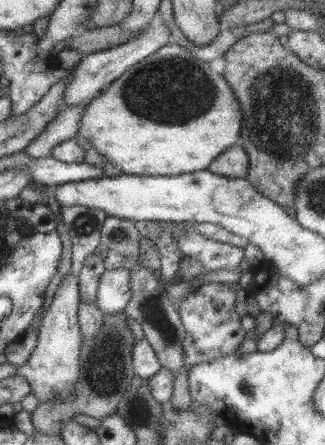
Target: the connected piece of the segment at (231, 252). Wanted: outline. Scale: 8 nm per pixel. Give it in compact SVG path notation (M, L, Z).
M188 230L187 237L182 234L180 238L176 238L176 243L183 256L189 256L202 264L204 272L234 270L244 258L244 248L202 238L194 230Z

